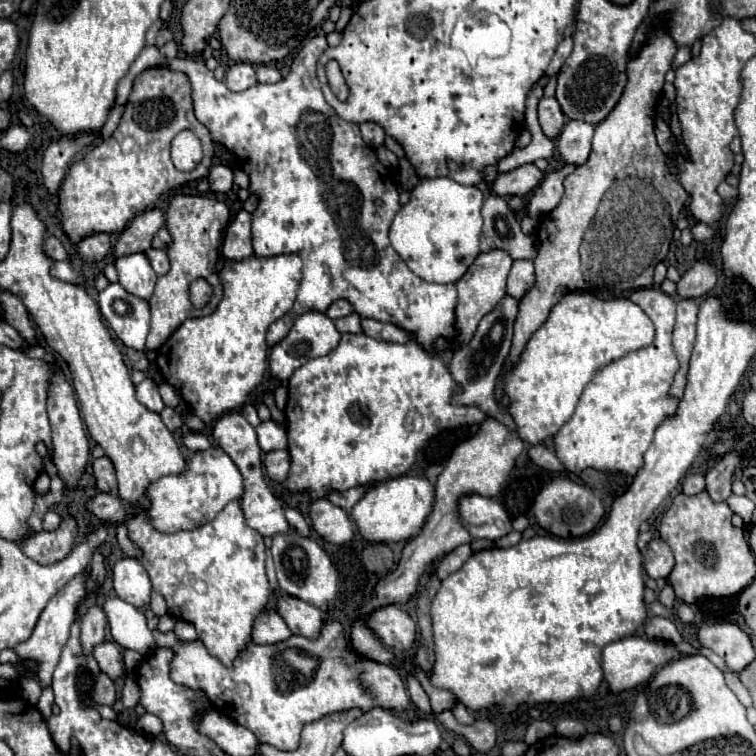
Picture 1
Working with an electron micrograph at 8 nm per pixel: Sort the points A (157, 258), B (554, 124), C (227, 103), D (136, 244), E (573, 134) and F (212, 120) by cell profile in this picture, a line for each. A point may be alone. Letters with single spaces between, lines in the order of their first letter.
A
B
C F
D
E

